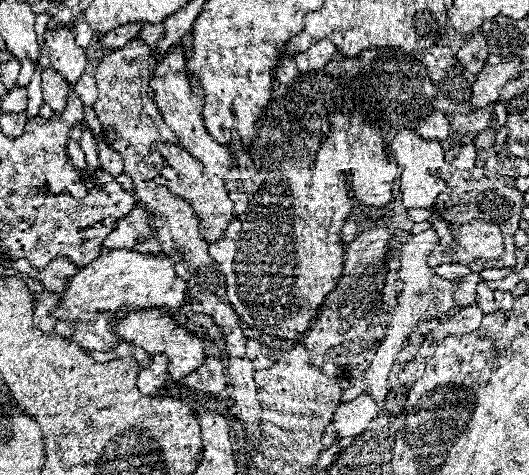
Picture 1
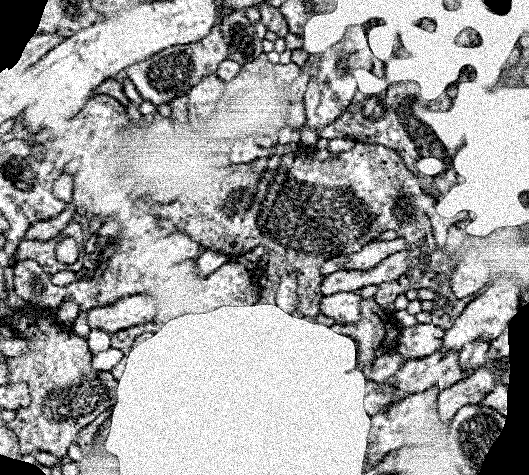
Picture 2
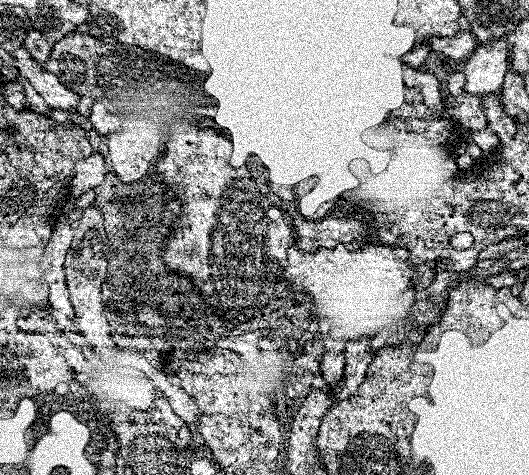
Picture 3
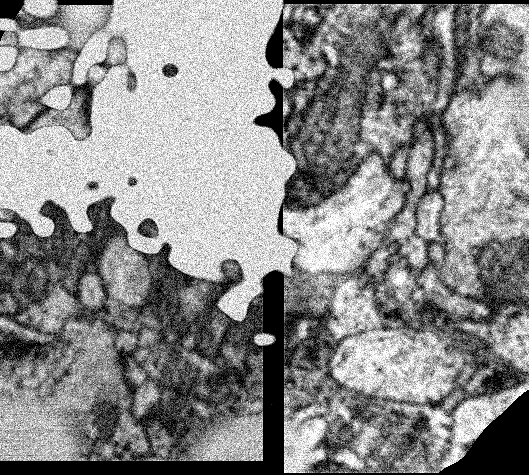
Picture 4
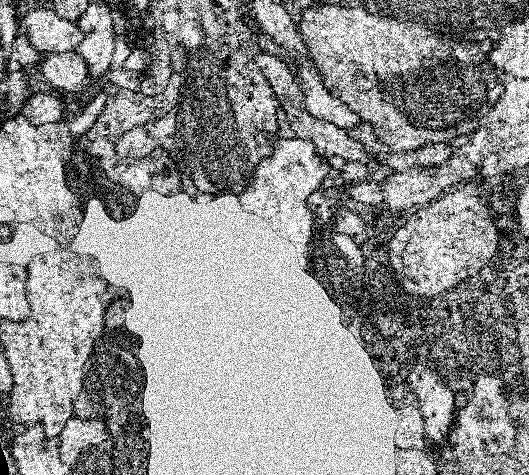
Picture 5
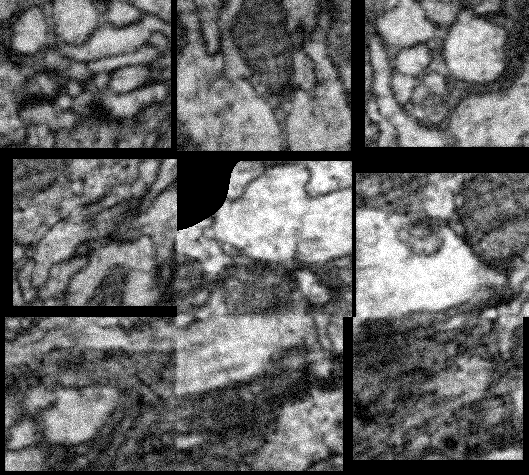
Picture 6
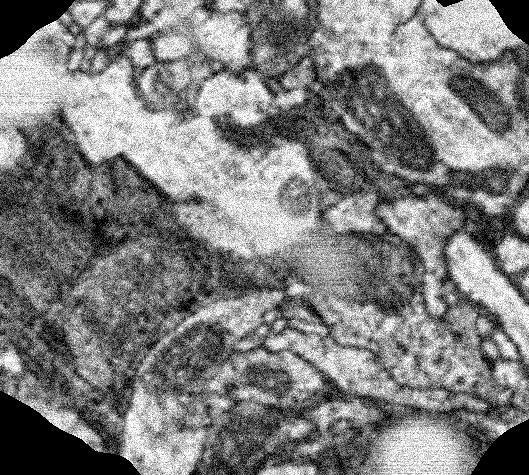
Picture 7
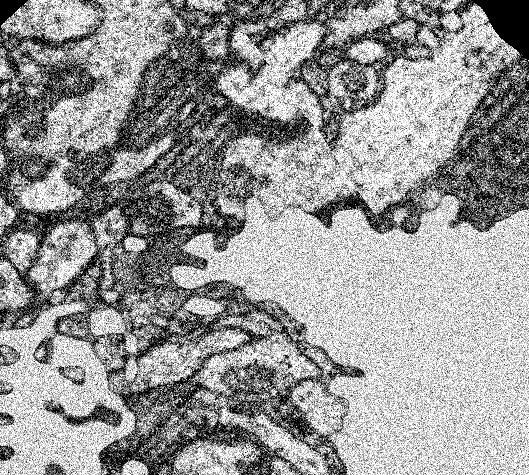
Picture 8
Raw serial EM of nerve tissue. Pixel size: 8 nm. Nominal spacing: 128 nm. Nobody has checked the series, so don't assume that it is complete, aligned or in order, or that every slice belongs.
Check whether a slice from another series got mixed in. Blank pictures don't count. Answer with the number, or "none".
2

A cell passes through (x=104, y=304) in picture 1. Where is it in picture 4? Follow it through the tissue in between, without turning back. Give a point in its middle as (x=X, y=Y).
(x=342, y=236)

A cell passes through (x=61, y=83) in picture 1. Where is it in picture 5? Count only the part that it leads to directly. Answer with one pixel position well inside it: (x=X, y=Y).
(x=70, y=4)

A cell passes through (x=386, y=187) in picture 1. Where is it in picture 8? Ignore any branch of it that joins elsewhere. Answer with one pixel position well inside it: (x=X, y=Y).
(x=274, y=91)

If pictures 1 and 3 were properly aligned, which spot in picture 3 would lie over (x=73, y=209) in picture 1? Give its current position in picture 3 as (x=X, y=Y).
(x=444, y=202)

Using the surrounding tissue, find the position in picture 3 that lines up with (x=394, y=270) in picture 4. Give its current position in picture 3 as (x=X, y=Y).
(x=312, y=344)

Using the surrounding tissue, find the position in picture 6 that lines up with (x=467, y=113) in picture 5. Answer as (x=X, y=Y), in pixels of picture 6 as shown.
(x=249, y=86)

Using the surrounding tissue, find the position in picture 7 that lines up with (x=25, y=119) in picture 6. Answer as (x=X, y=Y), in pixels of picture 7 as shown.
(x=450, y=288)

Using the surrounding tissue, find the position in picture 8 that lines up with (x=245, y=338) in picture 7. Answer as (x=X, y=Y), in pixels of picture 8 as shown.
(x=289, y=331)

